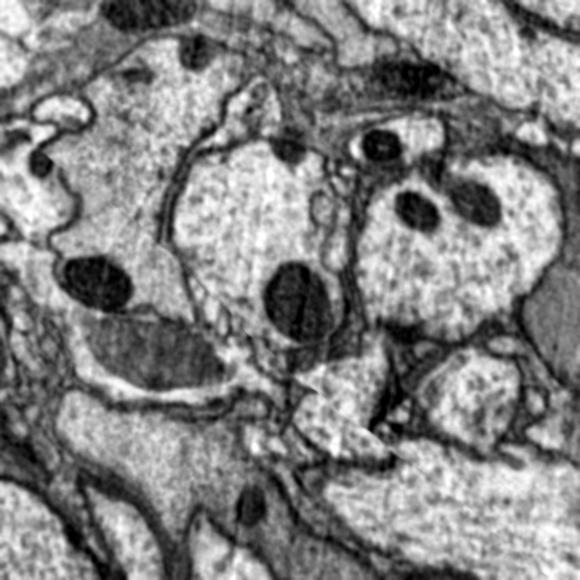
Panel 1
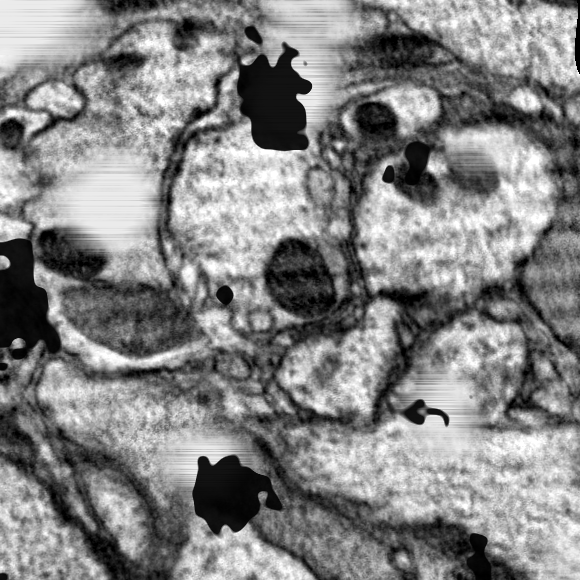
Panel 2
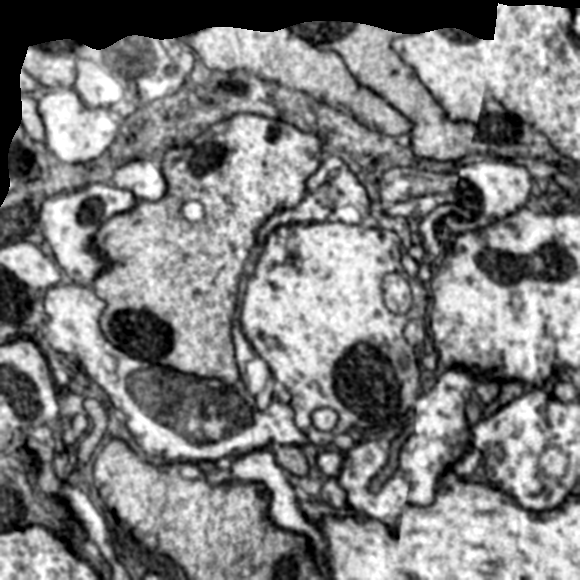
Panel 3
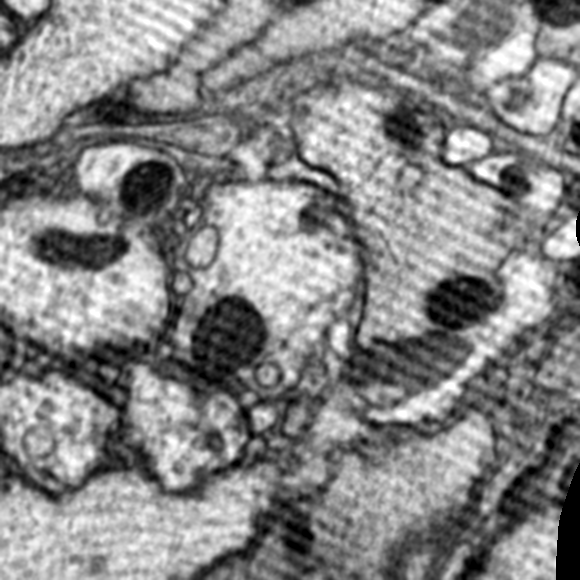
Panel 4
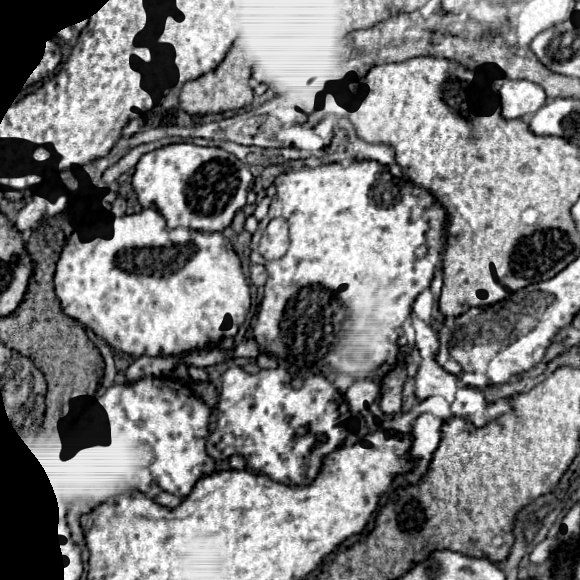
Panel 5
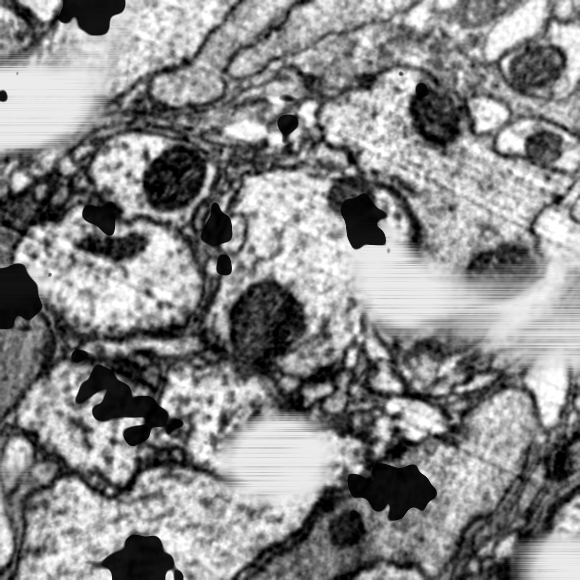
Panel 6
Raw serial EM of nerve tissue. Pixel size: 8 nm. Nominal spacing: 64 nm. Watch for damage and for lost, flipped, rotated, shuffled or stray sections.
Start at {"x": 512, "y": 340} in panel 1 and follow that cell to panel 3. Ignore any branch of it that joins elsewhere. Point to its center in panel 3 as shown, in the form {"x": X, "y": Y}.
{"x": 566, "y": 393}

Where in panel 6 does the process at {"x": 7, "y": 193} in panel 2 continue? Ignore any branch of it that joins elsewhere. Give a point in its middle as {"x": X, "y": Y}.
{"x": 541, "y": 142}

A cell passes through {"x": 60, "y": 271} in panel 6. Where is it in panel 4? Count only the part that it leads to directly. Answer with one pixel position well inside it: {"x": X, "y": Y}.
{"x": 73, "y": 286}

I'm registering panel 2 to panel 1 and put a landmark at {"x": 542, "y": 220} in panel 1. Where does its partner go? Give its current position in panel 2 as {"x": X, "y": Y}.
{"x": 540, "y": 183}

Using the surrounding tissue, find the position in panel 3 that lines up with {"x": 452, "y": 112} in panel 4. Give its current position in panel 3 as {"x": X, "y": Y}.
{"x": 154, "y": 146}

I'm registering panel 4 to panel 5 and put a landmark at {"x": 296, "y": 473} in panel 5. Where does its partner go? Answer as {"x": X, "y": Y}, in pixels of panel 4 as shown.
{"x": 190, "y": 484}

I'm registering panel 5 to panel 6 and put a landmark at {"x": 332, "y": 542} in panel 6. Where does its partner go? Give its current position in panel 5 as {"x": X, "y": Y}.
{"x": 400, "y": 538}

